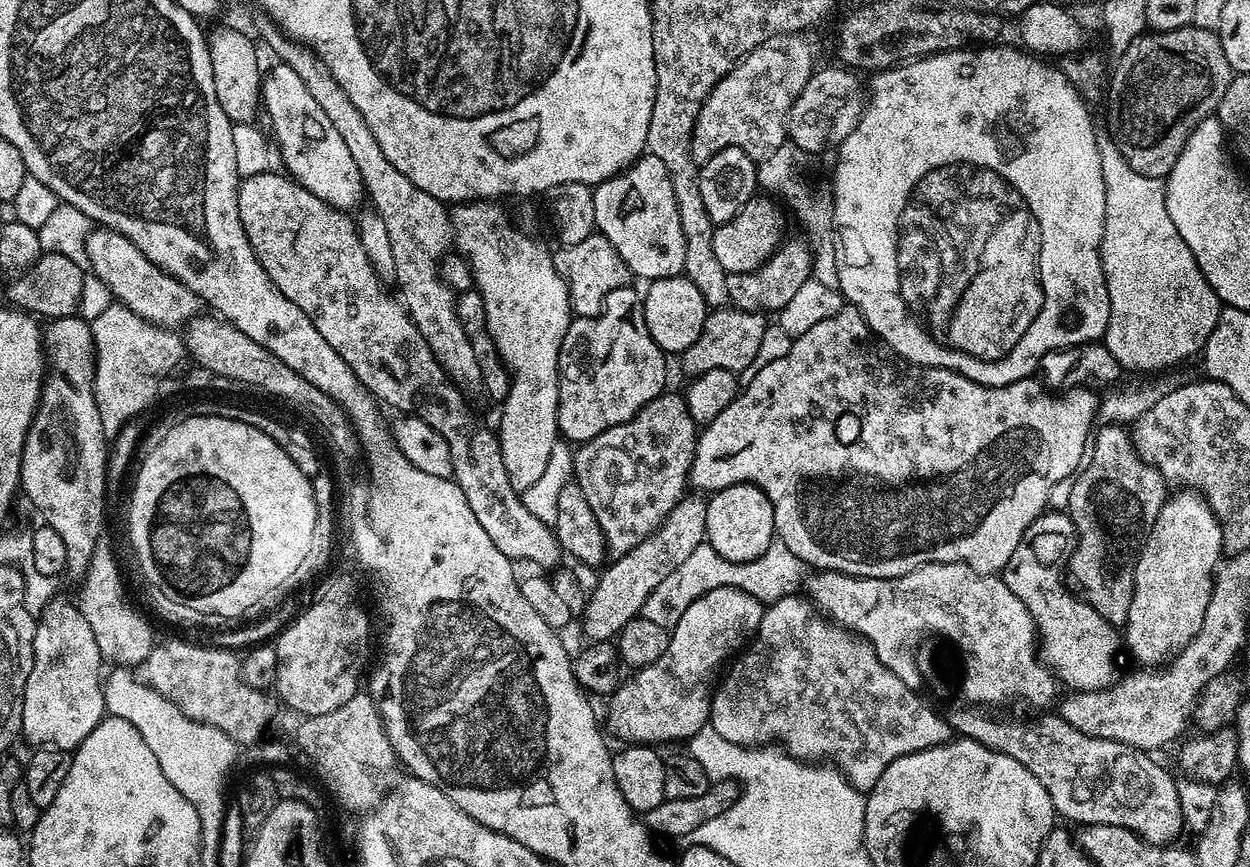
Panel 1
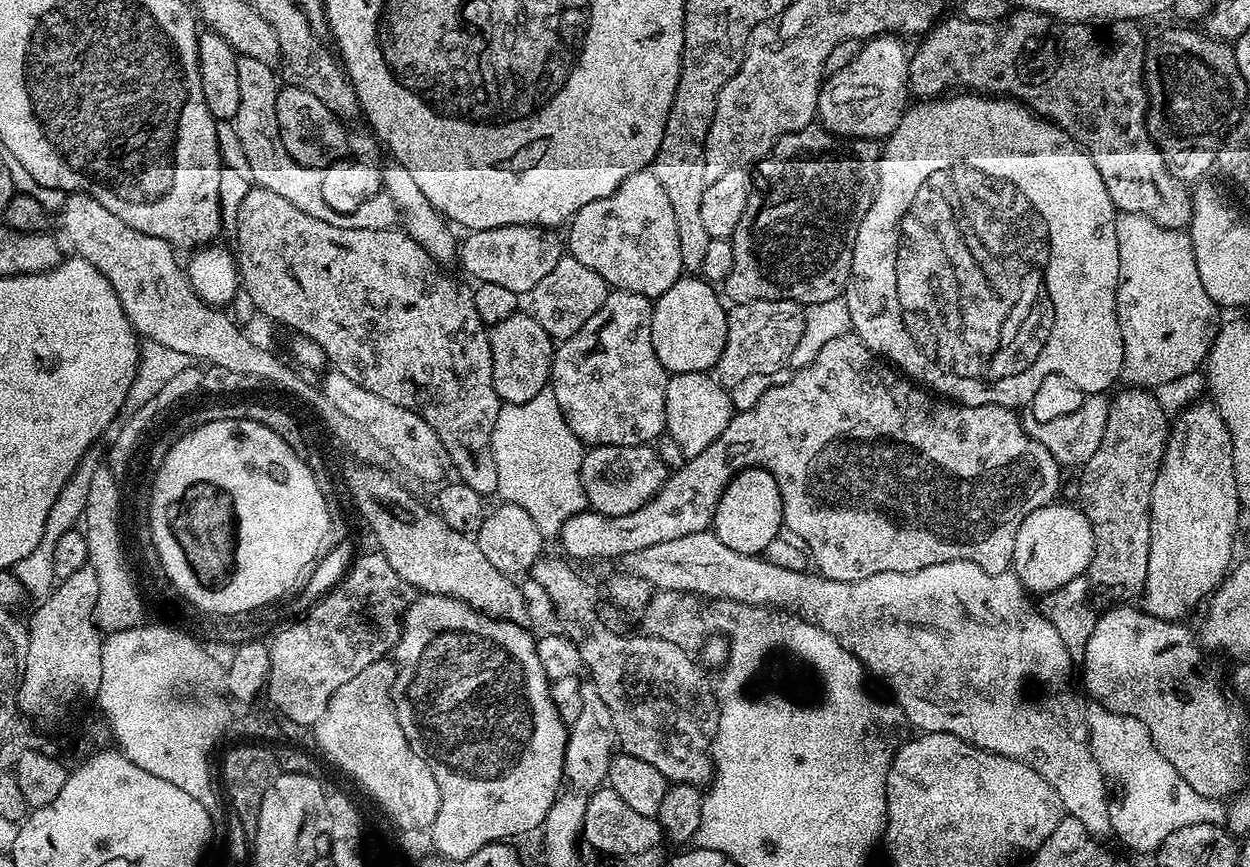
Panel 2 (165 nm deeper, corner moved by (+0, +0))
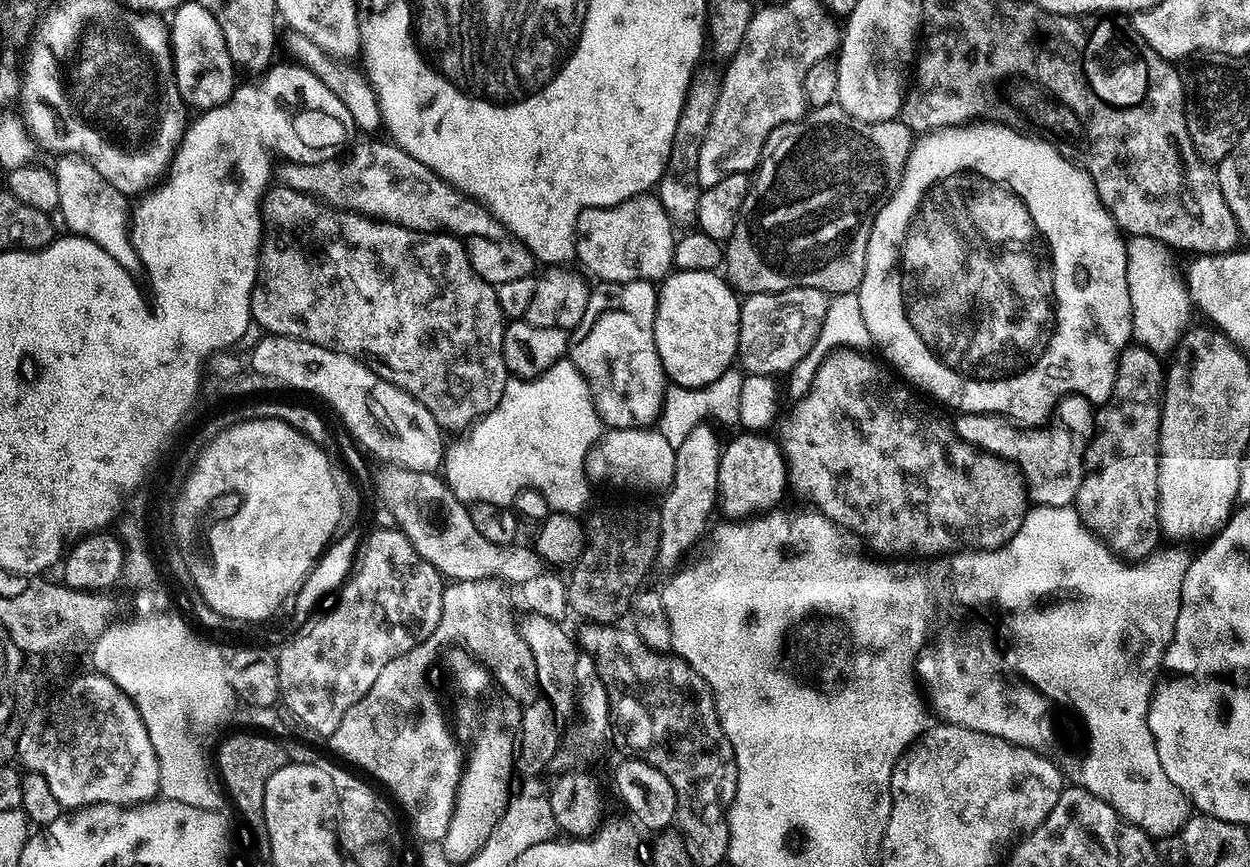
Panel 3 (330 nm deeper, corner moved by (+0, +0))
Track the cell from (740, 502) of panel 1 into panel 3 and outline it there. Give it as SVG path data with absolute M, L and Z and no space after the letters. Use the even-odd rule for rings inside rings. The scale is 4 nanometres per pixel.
M744 432L741 434L741 436L736 436L733 438L732 441L725 443L723 445L721 454L720 454L720 465L718 466L718 482L717 482L717 497L718 497L718 508L719 511L725 512L725 517L728 518L751 518L757 514L762 514L766 512L767 510L773 509L776 504L779 502L780 499L783 498L784 496L784 488L787 489L789 487L789 482L788 482L788 466L784 462L784 454L783 451L777 443L775 439L772 440L768 436L759 436L758 433L756 432Z

